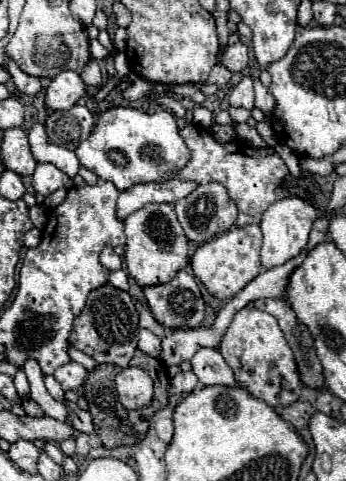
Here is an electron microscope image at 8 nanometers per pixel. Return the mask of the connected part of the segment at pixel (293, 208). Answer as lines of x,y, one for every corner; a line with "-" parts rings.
286,197
276,203
272,203
260,221
260,229
264,233
264,243
262,243
262,267
272,269
278,265
284,265
292,257
296,257
308,243
308,235
312,231
314,221
318,219
316,207
306,203
304,199
298,197

